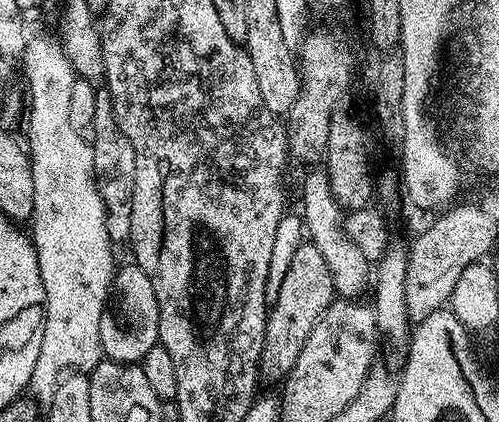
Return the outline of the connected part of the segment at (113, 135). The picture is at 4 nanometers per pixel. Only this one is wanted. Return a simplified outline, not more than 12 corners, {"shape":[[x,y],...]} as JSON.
{"shape":[[97,92],[93,177],[114,243],[126,242],[135,189],[135,149]]}

